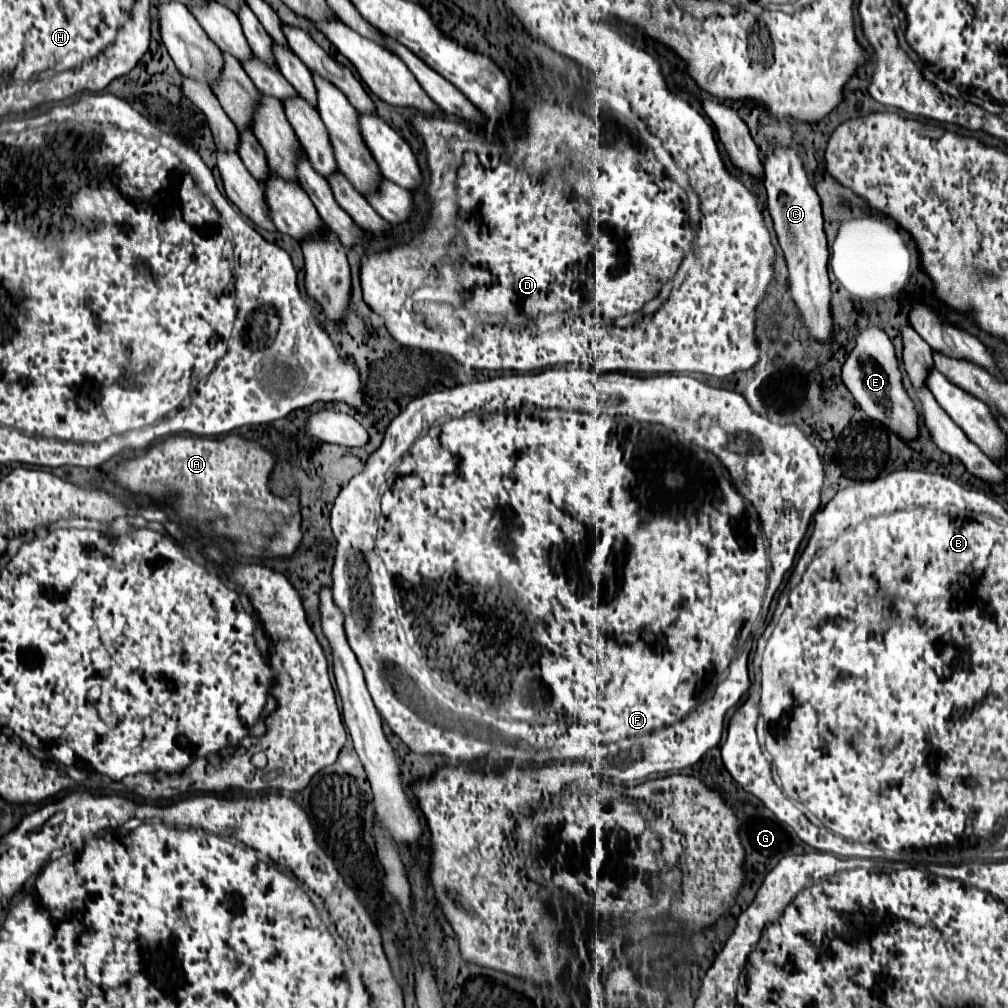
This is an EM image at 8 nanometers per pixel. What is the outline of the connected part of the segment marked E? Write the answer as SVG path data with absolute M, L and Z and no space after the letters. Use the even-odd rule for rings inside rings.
M879 325L867 327L857 335L857 343L843 365L843 383L847 385L847 389L851 391L851 395L869 419L883 423L903 443L915 441L919 437L917 407L903 385L903 373L899 367L895 347Z

